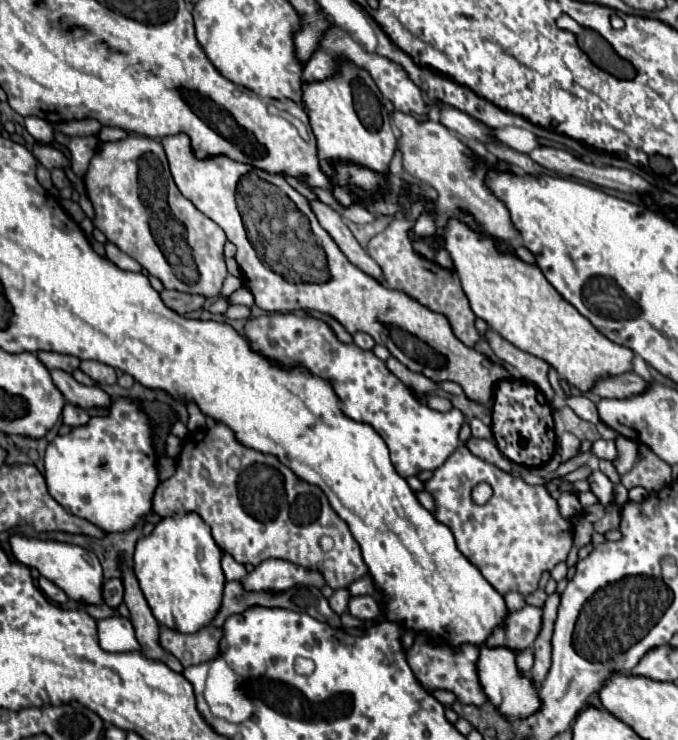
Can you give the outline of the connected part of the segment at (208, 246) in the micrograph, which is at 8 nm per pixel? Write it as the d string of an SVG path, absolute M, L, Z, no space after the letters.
M129 135L127 139L105 143L89 163L89 169L85 173L85 187L95 211L93 225L101 229L101 233L123 253L139 261L149 275L157 277L163 283L165 289L199 293L205 297L221 293L221 285L227 275L223 257L223 245L227 242L225 231L181 195L181 191L173 183L161 143L143 135Z

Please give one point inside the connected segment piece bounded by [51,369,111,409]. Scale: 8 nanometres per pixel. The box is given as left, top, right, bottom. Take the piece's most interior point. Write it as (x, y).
(81, 395)

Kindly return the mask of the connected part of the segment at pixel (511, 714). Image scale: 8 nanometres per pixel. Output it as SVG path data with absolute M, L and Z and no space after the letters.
M481 647L477 673L479 673L479 681L483 685L483 691L489 699L489 703L493 707L497 707L497 711L501 715L505 715L509 721L515 721L519 717L527 717L529 713L533 713L533 709L537 709L537 687L533 685L533 681L529 677L519 675L517 665L515 665L515 653L511 649L507 649L507 647L497 647L497 649Z

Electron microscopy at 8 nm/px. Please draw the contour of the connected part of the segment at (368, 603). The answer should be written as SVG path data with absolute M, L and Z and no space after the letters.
M361 595L361 597L351 597L349 613L357 619L371 621L371 619L377 619L381 615L381 609L371 595Z

